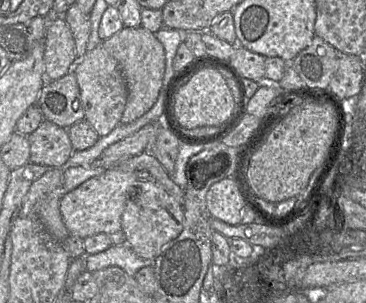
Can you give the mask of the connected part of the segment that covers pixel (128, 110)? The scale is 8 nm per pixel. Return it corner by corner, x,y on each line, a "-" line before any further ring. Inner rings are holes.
142,26
126,27
106,40
102,47
117,61
127,86
127,101
120,123
135,121
156,103
163,84
165,50
155,34

